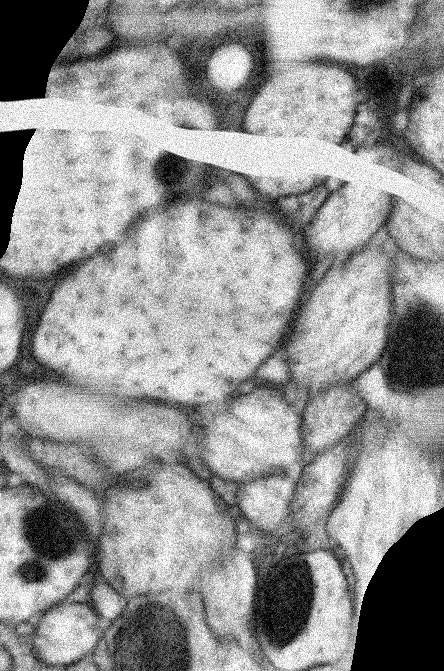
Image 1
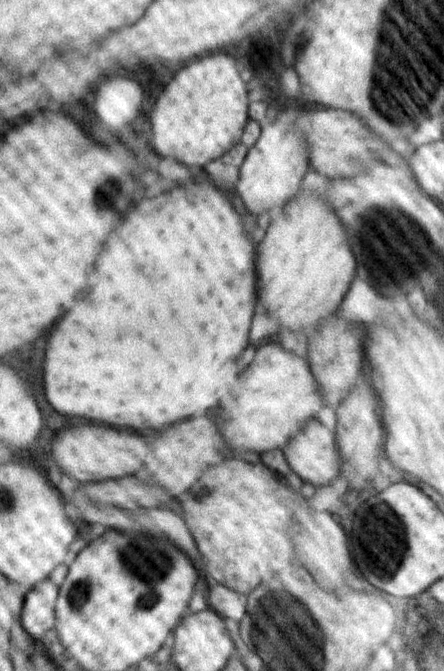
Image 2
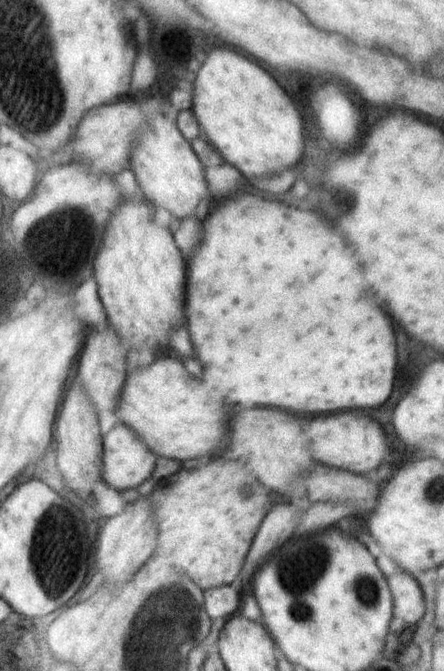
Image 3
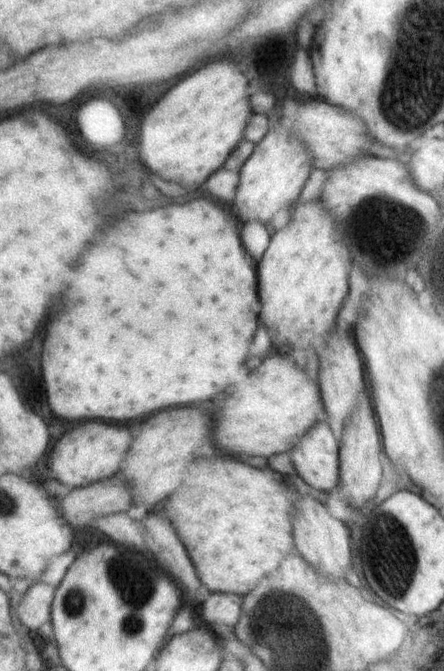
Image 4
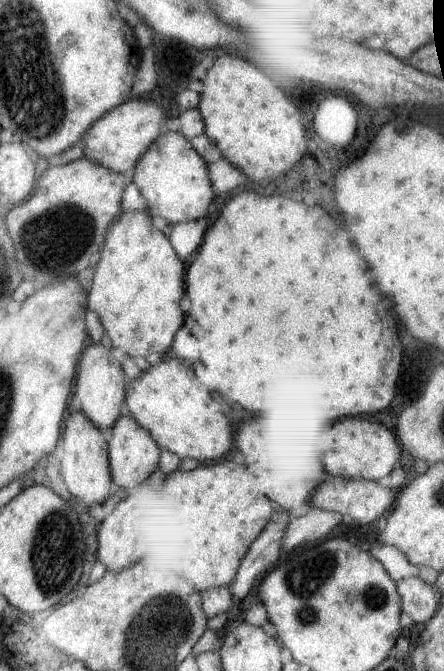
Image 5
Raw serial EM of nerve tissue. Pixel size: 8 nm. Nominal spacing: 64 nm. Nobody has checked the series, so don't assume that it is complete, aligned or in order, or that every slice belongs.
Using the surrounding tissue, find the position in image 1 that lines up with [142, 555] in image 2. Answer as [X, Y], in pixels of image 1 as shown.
[44, 526]

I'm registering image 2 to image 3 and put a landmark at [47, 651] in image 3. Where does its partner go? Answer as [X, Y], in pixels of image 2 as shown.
[393, 631]

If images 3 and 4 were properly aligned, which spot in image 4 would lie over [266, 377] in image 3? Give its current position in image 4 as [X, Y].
[181, 375]

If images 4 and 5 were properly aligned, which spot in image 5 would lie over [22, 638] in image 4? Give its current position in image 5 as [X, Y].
[429, 630]

